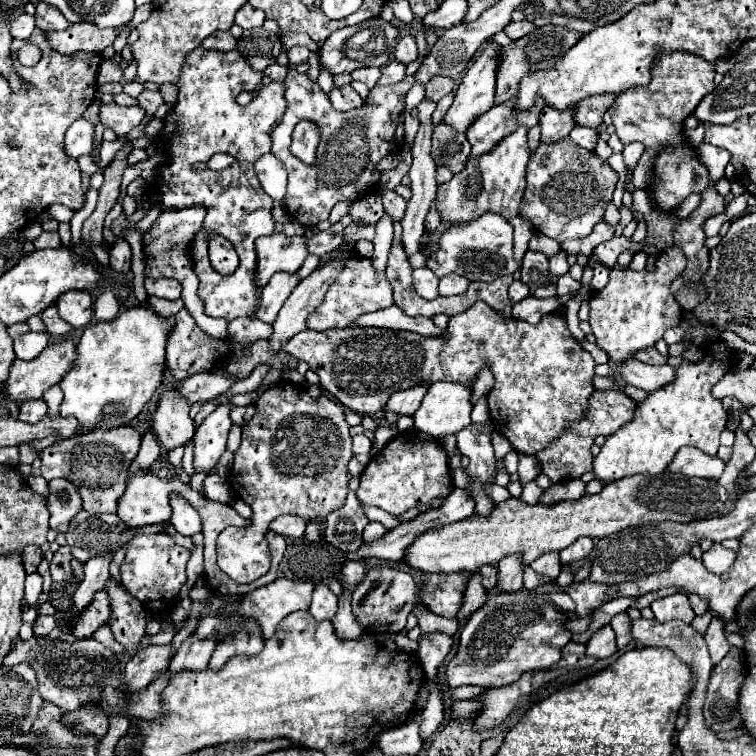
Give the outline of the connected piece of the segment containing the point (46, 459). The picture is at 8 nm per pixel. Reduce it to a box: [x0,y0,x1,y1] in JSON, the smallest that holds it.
[39,426,141,514]

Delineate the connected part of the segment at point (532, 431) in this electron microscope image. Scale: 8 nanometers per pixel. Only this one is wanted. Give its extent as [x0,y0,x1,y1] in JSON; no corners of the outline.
[283,302,595,454]

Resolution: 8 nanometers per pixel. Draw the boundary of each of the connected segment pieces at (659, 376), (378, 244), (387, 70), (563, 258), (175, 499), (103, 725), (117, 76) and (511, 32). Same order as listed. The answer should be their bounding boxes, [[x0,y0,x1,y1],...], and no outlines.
[[619,358,675,392],[373,212,393,272],[379,60,405,84],[549,252,569,276],[169,492,201,536],[63,706,109,738],[97,60,123,84],[505,20,535,40]]

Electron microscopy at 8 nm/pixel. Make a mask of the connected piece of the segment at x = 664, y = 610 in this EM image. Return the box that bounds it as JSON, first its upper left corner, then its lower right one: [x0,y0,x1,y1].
[651,594,695,624]

